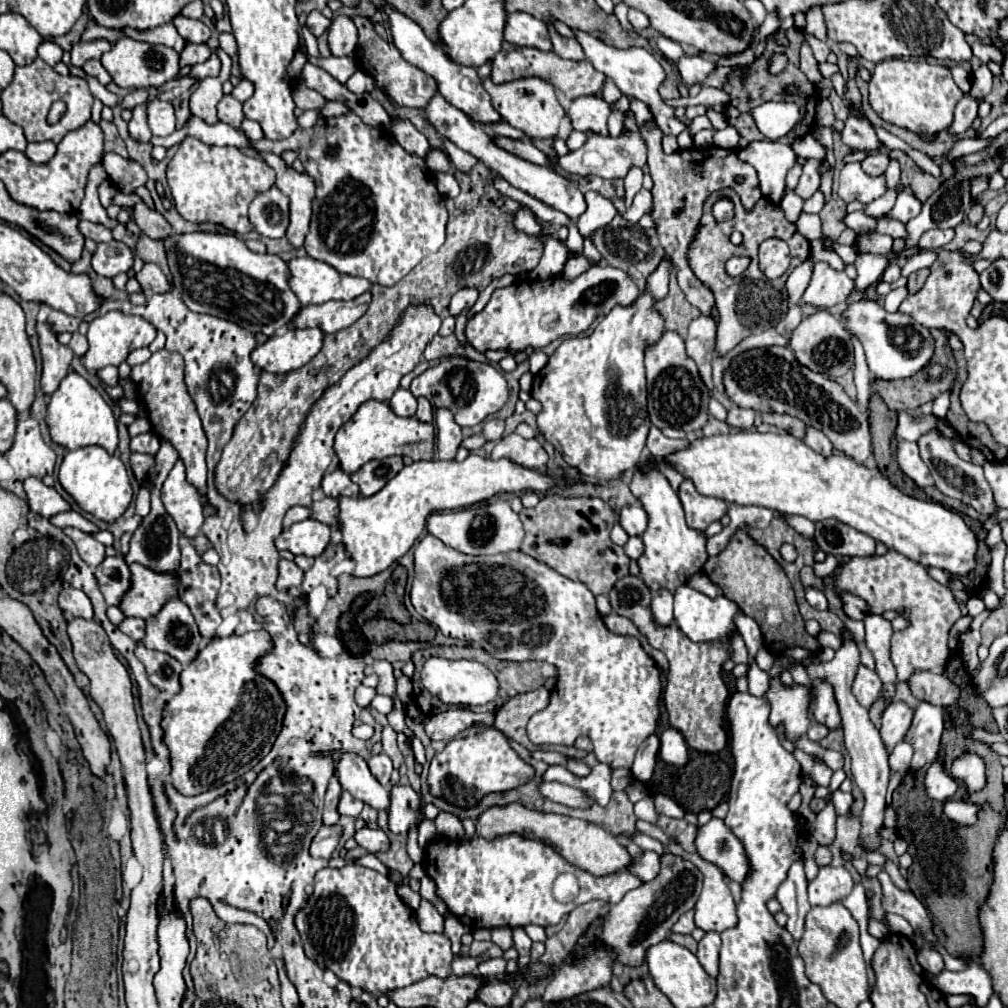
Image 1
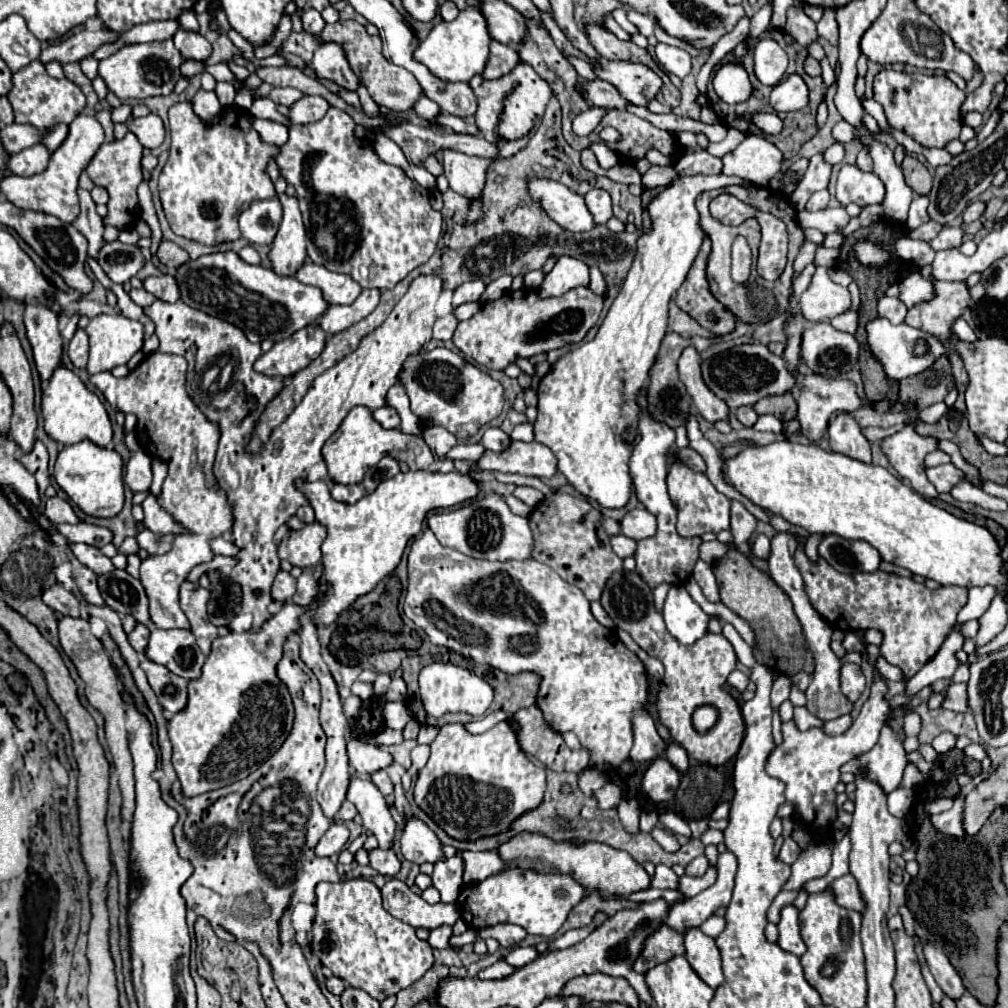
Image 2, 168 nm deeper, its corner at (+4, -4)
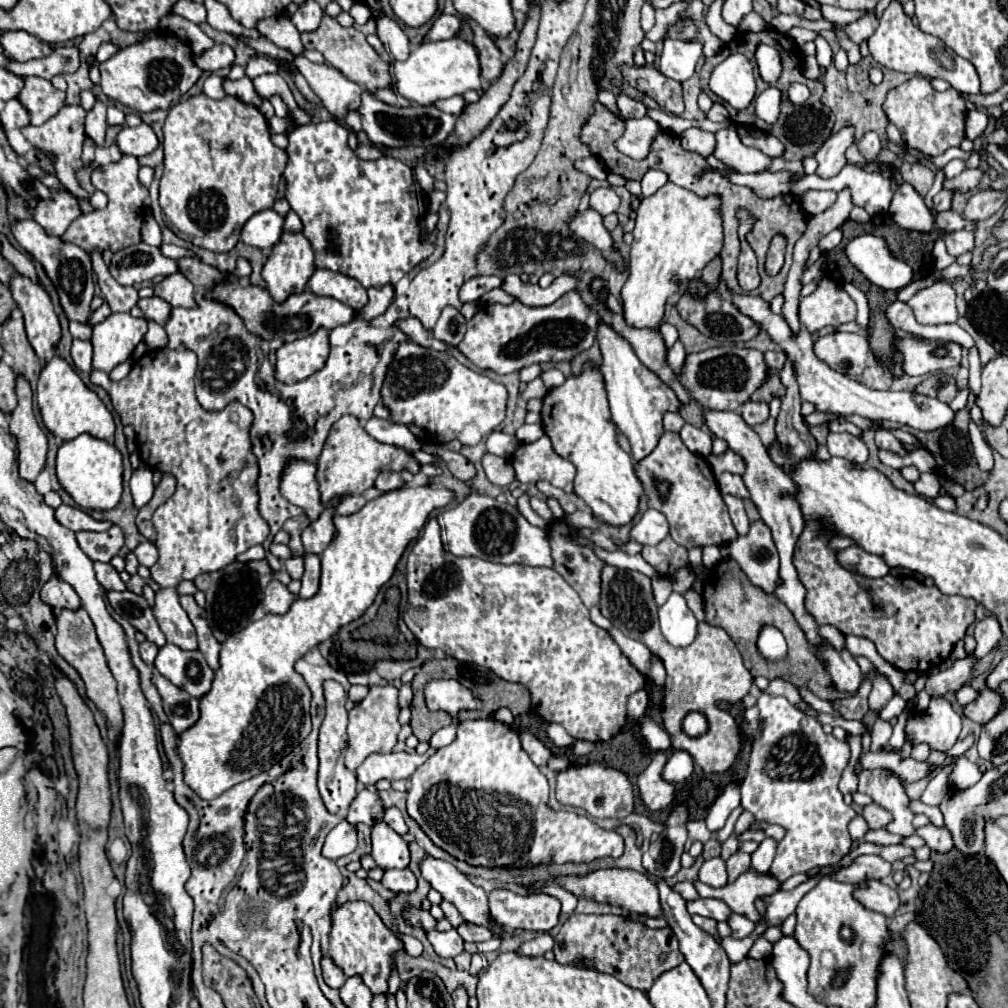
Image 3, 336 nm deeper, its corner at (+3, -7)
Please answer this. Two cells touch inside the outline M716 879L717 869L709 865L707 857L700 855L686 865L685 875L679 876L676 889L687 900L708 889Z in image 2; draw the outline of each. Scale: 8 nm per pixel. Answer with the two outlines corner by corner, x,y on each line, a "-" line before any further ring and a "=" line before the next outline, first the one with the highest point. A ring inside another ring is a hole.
700,855
686,865
685,874
689,877
703,877
710,867
707,857
=
711,866
703,877
689,877
686,874
679,876
676,889
683,896
683,900
687,900
708,889
716,882
716,879
717,869

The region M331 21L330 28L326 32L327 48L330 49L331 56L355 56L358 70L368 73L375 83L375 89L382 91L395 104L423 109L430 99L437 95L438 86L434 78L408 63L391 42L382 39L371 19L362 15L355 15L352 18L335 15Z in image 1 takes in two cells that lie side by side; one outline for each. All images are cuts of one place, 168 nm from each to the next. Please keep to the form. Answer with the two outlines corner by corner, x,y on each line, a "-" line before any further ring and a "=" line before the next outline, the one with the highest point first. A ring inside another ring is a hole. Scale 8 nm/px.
334,16
326,32
327,48
332,57
355,56
358,42
358,31
349,16
=
355,15
351,19
358,31
358,42
355,49
358,70
368,73
375,83
375,89
382,91
395,104
409,108
425,108
430,99
437,95
438,86
434,78
408,63
391,42
382,39
371,19
362,15

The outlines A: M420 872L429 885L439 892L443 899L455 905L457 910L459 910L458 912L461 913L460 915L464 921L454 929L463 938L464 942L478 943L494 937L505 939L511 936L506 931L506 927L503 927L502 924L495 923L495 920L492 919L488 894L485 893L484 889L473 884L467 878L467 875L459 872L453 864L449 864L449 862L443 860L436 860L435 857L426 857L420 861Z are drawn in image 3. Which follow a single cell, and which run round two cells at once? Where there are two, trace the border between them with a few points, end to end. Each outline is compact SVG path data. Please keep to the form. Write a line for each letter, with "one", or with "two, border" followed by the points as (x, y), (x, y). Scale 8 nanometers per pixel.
A: two, border (464, 921), (483, 925), (496, 934), (506, 931)

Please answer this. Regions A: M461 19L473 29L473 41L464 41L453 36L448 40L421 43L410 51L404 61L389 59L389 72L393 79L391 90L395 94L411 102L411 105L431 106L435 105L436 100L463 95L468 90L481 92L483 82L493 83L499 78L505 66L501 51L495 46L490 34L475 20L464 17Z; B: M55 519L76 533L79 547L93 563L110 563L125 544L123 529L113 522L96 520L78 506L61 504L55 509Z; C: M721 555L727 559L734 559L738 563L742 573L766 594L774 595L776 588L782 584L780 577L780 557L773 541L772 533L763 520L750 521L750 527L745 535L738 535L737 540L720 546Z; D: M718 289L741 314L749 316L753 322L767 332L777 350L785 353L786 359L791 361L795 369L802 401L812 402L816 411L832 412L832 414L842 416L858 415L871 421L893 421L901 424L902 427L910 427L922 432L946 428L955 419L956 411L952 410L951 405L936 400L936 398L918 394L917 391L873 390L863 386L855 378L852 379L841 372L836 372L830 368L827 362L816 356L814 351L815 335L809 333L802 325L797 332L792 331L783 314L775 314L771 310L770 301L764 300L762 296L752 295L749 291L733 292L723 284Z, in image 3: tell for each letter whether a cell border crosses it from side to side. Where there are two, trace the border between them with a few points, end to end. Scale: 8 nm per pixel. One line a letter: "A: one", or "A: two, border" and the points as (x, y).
A: two, border (471, 41), (477, 49), (479, 73), (483, 81)
B: two, border (114, 525), (105, 530), (79, 530), (76, 533)
C: one
D: one

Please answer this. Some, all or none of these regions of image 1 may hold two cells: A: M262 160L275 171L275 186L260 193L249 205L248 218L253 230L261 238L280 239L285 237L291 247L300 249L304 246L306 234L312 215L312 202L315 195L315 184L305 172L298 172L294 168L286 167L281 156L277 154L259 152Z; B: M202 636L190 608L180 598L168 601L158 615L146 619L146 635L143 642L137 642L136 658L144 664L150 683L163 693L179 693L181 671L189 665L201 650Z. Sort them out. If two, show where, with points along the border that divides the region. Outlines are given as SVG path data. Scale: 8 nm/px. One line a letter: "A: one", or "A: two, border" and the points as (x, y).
A: two, border (275, 186), (288, 199), (288, 223), (284, 233), (285, 236)
B: two, border (143, 642), (147, 648), (165, 652), (183, 665)

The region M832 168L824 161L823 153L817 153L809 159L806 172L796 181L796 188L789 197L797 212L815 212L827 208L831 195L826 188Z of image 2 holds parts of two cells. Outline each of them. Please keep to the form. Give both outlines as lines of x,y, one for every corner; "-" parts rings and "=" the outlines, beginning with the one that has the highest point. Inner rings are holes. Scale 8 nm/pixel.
817,153
809,159
806,172
796,181
796,188
789,197
797,212
805,210
806,202
813,193
827,188
832,168
833,166
824,161
823,153
=
827,189
816,191
806,202
805,210
815,212
827,208
831,195

